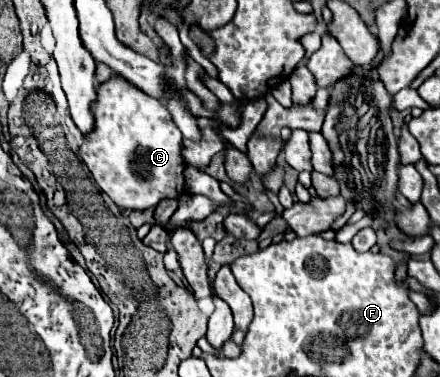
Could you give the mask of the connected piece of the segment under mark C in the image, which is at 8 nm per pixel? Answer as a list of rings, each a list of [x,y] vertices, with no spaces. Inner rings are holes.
[[[112,73],[108,81],[100,83],[96,89],[96,101],[92,103],[94,129],[82,135],[82,161],[88,165],[96,185],[124,209],[148,209],[156,207],[162,199],[176,199],[184,193],[184,169],[186,163],[180,155],[182,135],[174,125],[166,105],[160,99],[154,99],[142,93],[136,85],[130,85],[122,75]]]

